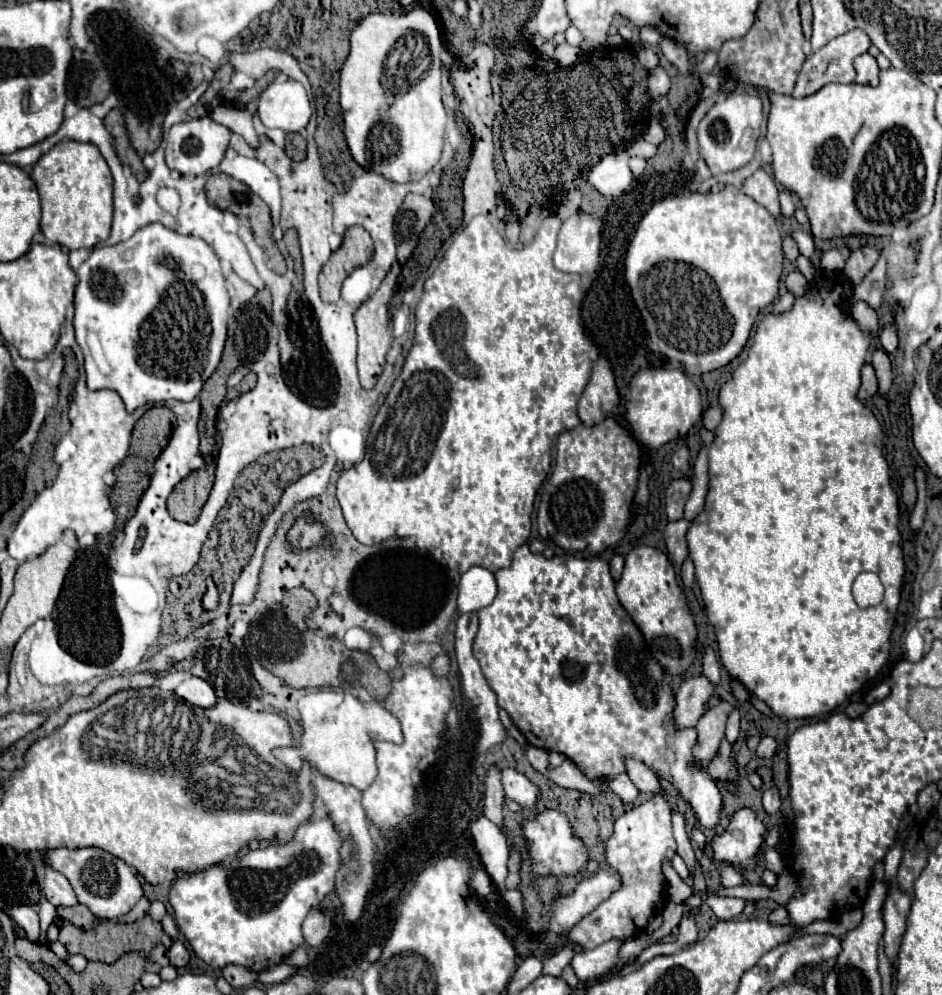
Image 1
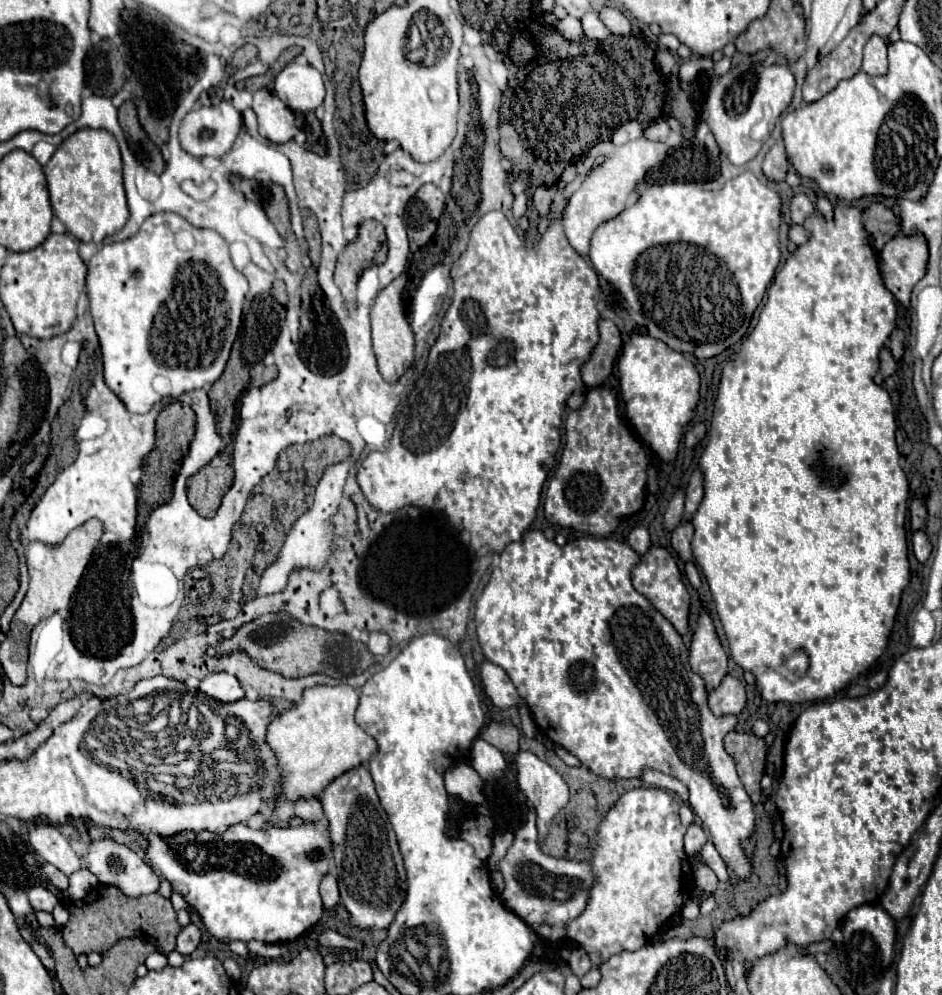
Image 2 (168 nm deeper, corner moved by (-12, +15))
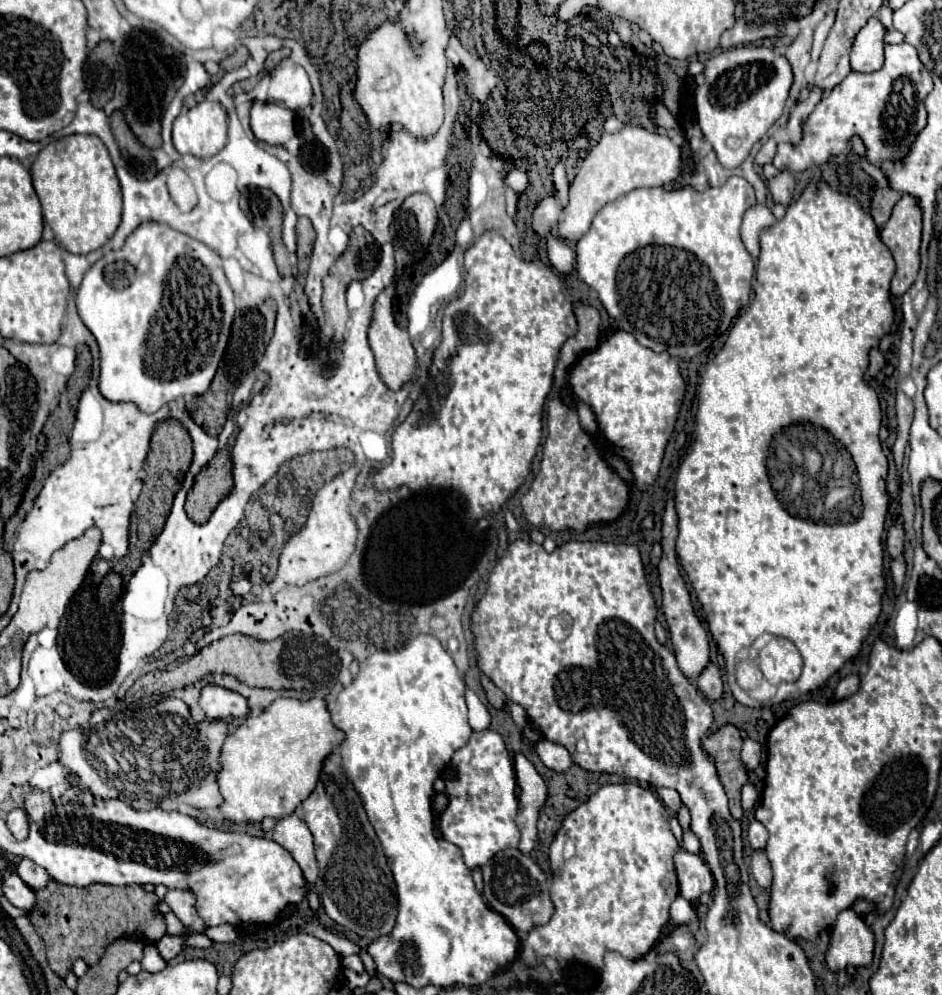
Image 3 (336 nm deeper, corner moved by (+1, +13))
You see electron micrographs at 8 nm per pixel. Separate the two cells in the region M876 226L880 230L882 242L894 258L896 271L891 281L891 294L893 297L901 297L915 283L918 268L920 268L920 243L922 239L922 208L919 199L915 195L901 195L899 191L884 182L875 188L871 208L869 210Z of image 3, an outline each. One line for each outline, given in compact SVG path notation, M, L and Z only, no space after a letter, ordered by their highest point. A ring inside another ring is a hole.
M884 182L875 188L869 213L875 221L878 229L882 229L887 220L890 219L893 206L900 200L901 194Z
M901 195L900 200L893 206L890 219L880 229L880 238L894 258L896 271L891 281L891 294L901 297L915 283L918 268L920 268L920 243L922 239L922 208L915 195Z

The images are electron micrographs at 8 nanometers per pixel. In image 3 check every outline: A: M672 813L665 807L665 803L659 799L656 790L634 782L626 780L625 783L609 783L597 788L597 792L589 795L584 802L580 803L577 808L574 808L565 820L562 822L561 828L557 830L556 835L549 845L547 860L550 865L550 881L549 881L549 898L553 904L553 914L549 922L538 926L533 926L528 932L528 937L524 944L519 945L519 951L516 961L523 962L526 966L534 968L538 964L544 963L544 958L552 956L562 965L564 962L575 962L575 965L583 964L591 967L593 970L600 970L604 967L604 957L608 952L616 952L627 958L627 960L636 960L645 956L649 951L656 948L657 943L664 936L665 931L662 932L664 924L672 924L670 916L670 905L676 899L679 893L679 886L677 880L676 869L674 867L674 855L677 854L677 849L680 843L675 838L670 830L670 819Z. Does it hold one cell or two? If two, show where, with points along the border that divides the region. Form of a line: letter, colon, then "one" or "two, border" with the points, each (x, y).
A: one

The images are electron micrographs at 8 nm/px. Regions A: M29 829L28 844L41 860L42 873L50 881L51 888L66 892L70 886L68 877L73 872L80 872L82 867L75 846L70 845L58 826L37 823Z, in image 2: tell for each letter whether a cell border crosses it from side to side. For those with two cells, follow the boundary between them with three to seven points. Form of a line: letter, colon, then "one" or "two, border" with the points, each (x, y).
A: two, border (41, 862), (48, 862), (57, 867), (67, 877)

